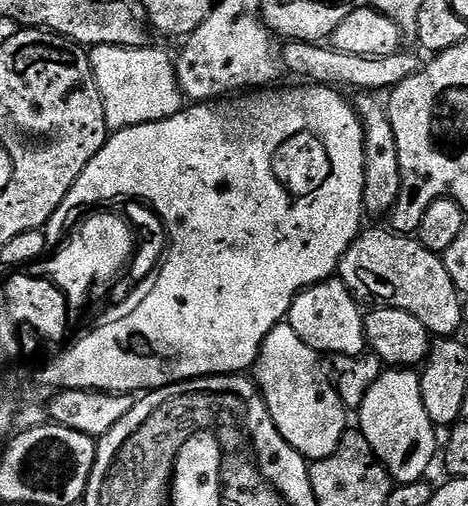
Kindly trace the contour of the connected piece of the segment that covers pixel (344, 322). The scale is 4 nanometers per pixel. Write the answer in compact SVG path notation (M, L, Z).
M332 277L299 292L287 312L286 322L290 323L293 333L305 341L305 345L324 356L361 355L368 350L368 345L365 315L359 310L361 304L355 294L344 285L342 279Z

